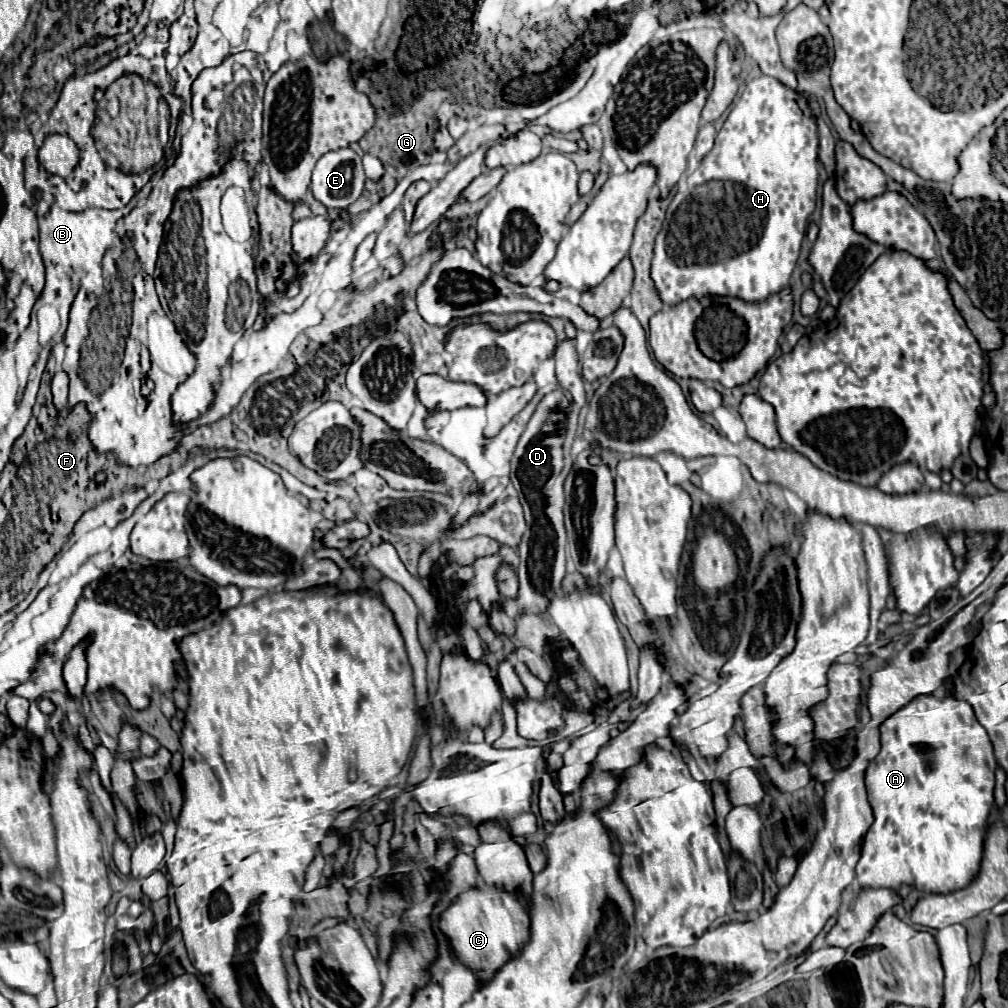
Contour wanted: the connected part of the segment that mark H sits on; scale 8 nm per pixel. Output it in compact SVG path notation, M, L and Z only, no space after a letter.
M771 76L753 78L745 86L739 100L733 104L733 110L729 112L723 128L719 130L711 152L701 160L699 168L687 176L687 190L677 192L671 200L671 204L667 206L665 224L655 240L653 262L651 262L651 280L655 282L655 290L659 292L659 298L663 300L665 306L675 306L681 300L699 298L699 296L731 296L731 298L739 298L739 300L747 300L747 302L759 302L759 300L765 300L767 296L781 292L783 288L787 288L789 276L791 276L791 272L797 264L797 258L799 258L801 242L803 242L803 236L807 230L807 218L815 210L815 194L817 194L817 184L819 184L817 150L819 150L817 124L815 124L815 118L811 116L807 100L803 98L803 108L801 108L801 96L795 90L783 86L779 80L775 80Z

